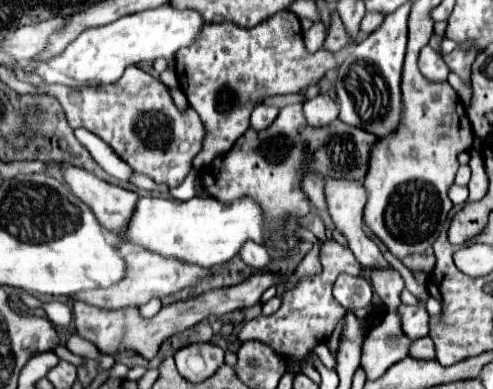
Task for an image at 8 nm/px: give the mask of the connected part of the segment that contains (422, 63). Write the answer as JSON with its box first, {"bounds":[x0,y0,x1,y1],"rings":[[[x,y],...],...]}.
{"bounds":[419,45,449,81],"rings":[[[429,45],[421,49],[421,57],[419,57],[419,69],[421,73],[429,79],[429,81],[445,81],[449,67],[443,63],[441,53],[431,49]]]}

